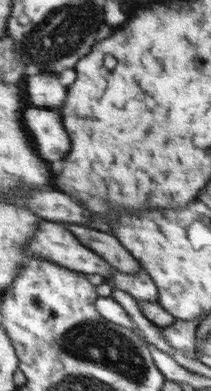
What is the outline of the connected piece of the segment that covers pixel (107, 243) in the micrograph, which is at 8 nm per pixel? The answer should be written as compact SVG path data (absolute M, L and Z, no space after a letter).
M68 227L68 229L78 233L78 237L82 237L86 245L101 253L118 271L138 274L144 268L142 262L114 235L108 235L104 231L96 233L96 229L88 227Z

